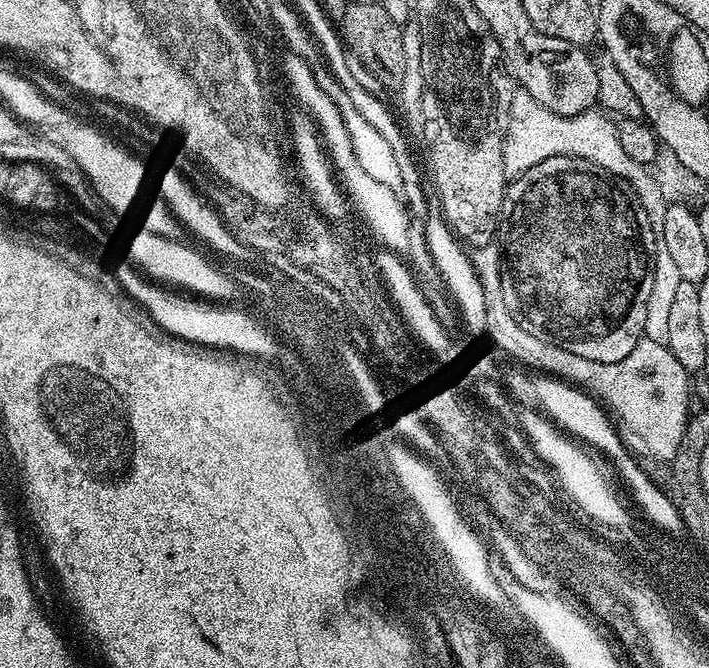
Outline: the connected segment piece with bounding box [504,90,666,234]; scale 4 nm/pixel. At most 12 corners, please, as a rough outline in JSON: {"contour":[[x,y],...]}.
{"contour":[[513,91],[505,173],[551,156],[610,170],[635,190],[653,230],[666,207],[659,182],[596,110],[559,116]]}

